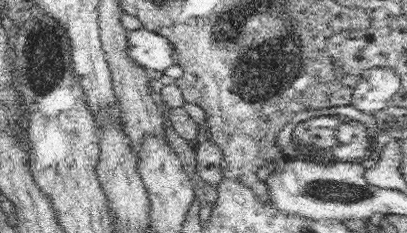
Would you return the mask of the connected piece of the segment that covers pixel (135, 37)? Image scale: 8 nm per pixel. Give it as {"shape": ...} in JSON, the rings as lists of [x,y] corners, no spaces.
{"shape":[[[141,28],[138,31],[130,31],[128,41],[130,57],[139,66],[142,66],[149,71],[165,72],[168,67],[177,64],[177,50],[173,48],[171,41],[169,41],[167,37]]]}

